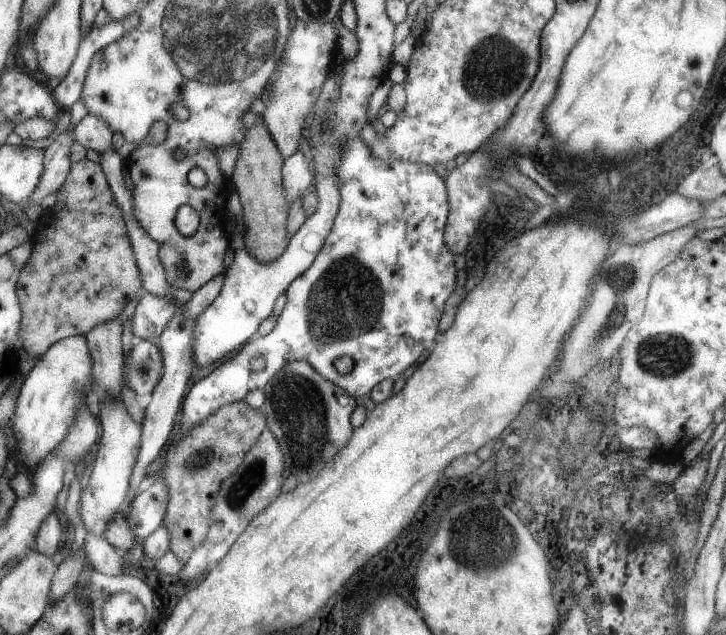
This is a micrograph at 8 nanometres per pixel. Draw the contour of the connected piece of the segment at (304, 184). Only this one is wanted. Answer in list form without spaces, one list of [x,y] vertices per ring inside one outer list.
[[[296,150],[290,157],[285,158],[284,182],[289,207],[292,207],[300,196],[312,189],[314,177],[309,169],[309,162],[302,151]]]

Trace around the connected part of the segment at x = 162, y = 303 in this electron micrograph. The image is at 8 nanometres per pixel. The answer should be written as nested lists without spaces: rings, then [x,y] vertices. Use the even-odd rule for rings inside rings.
[[[146,293],[129,319],[130,330],[136,338],[157,339],[173,316],[174,308],[170,300]]]

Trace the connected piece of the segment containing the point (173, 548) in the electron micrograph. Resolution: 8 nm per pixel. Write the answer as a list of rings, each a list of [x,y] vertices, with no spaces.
[[[242,399],[222,406],[188,434],[182,434],[182,438],[177,438],[167,449],[167,454],[162,456],[162,461],[167,463],[162,467],[162,476],[168,486],[163,525],[170,534],[169,550],[184,565],[208,534],[210,510],[216,504],[220,484],[241,466],[244,454],[254,446],[258,436],[264,432],[264,426],[266,418],[260,408],[252,408]]]

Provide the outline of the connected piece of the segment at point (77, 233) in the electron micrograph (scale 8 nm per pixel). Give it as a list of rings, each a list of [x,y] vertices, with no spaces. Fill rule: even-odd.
[[[87,158],[74,163],[66,184],[57,195],[53,208],[56,216],[54,228],[44,230],[43,239],[34,240],[33,257],[22,272],[19,283],[22,310],[25,311],[22,322],[24,350],[38,362],[58,341],[78,334],[85,335],[96,326],[120,316],[126,304],[140,296],[144,286],[121,206],[114,198],[102,166]]]

